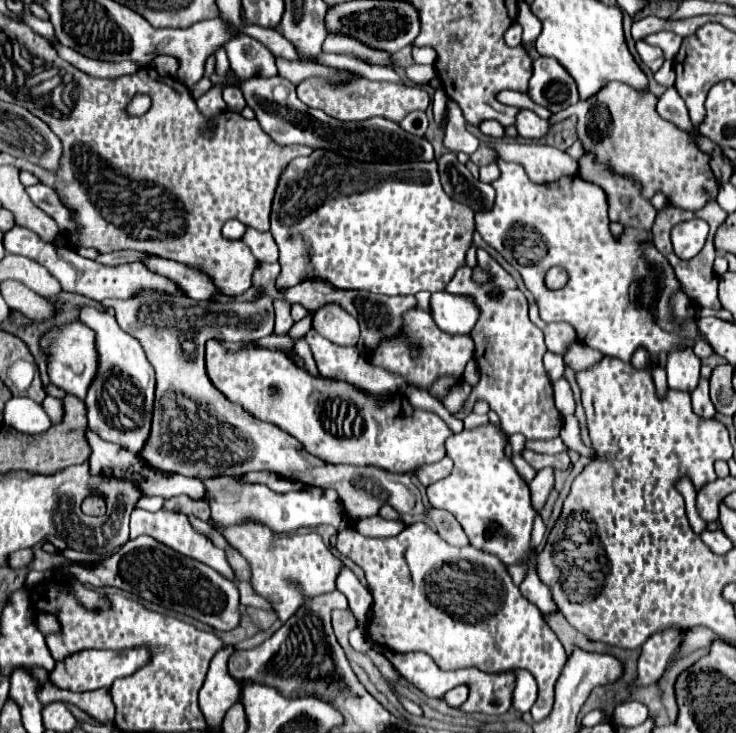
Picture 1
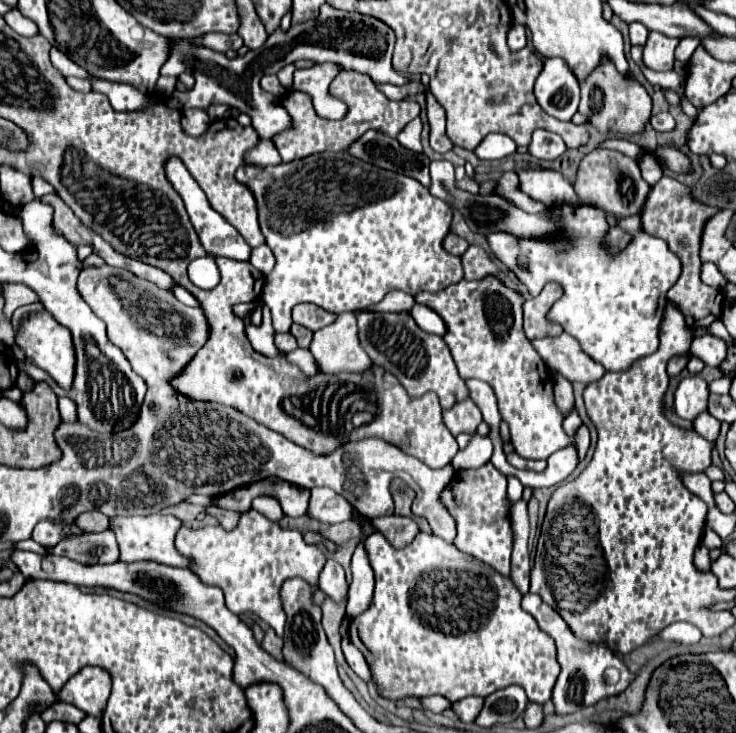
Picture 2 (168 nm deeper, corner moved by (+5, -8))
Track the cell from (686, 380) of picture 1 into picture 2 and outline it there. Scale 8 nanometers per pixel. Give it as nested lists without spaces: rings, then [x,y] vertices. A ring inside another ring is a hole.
[[[686,376],[680,380],[674,392],[674,410],[684,420],[694,420],[698,412],[706,410],[708,406],[708,386],[706,380],[696,376]]]

